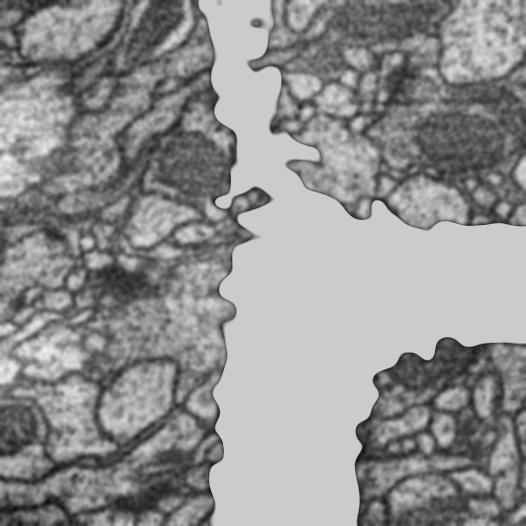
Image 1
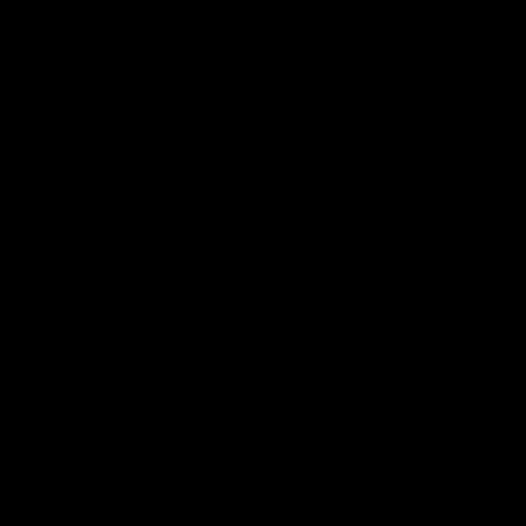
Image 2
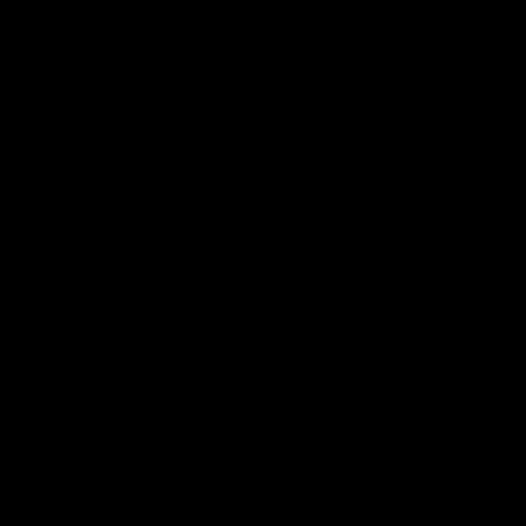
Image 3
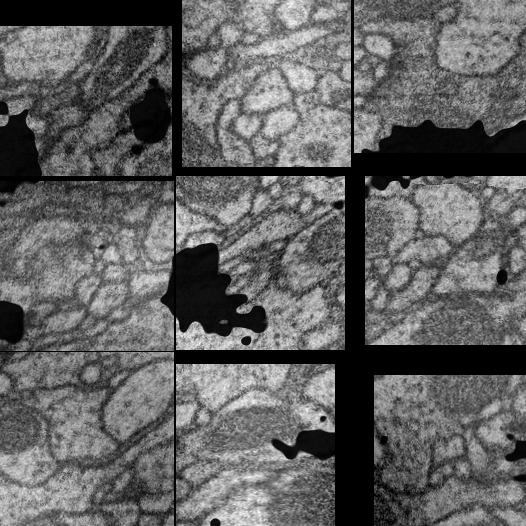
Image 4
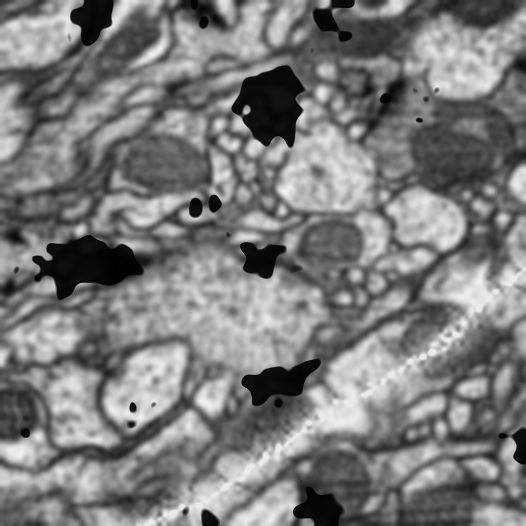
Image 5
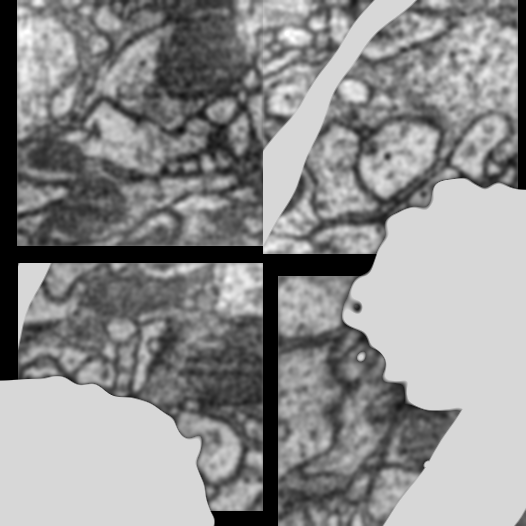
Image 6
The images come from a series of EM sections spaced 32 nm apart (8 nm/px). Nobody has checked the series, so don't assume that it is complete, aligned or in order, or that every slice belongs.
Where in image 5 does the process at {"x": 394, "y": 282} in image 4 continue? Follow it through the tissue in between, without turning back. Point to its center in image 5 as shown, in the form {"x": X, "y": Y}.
{"x": 376, "y": 283}

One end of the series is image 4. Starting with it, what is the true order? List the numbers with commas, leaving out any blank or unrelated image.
4, 5, 1, 6

